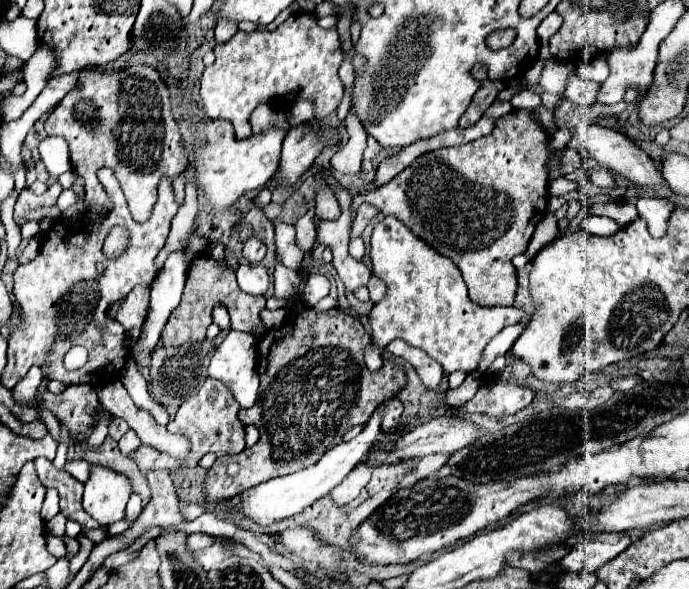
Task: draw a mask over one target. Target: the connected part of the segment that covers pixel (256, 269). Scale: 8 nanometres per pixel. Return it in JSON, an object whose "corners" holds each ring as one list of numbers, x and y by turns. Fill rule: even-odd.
{"corners":[[243,263,237,269,237,283,249,295,265,295,267,287,269,287,267,269,261,265]]}

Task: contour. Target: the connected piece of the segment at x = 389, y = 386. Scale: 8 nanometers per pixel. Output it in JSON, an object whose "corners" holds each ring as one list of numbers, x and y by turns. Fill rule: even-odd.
{"corners":[[295,303,289,311,289,319,279,329,269,329,257,339,257,349,261,355,259,361,259,375,261,387,259,397,251,409,241,409,239,419,245,425,255,425,261,431,261,439,255,447,245,449,237,455,217,457,213,467,207,471,203,495,205,501,225,501,233,499,249,487,255,487,261,481,269,481,273,477,289,475,299,469,313,465,325,451,333,449,343,441,343,435,359,425,367,423,373,415,375,407,391,397,397,397,401,389,407,385,407,375,403,365,395,365,393,361,385,361,385,367,379,373,365,371,363,363,363,349,369,345,371,335,363,329,359,319,345,311,323,311,315,313,305,303],[305,335,313,335,315,341,311,347,299,345]]}

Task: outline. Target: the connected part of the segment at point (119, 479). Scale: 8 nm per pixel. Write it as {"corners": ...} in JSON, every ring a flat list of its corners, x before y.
{"corners":[[93,465,91,477,85,483,83,507,95,521,101,523,101,527,109,527,125,517,125,505,131,491,127,477,107,467]]}

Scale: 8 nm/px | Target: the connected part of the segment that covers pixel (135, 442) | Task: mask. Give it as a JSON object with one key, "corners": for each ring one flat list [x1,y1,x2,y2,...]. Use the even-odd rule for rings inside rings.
{"corners":[[129,429,118,442,119,449,123,450,126,455,131,454,140,445,141,441,132,429]]}

